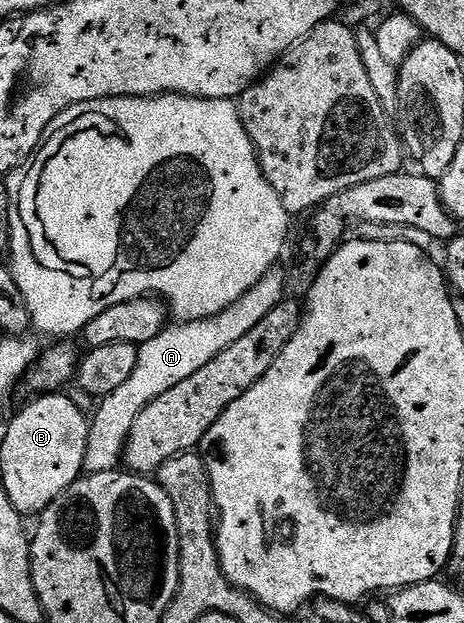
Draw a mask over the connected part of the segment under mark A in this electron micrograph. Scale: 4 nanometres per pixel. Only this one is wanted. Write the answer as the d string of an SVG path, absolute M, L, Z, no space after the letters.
M272 270L253 286L233 306L229 306L221 314L217 314L208 320L189 320L176 323L174 326L164 328L153 342L145 342L138 345L139 361L137 370L124 382L113 394L102 397L98 401L99 409L90 421L91 433L89 434L89 446L83 463L84 473L93 472L114 472L120 467L123 460L123 452L127 449L127 436L133 430L133 424L137 422L137 414L149 402L153 402L165 390L173 390L177 382L185 382L192 374L197 374L201 366L213 362L221 350L229 350L233 342L245 338L261 318L269 314L285 298L287 280L279 273L279 270Z

